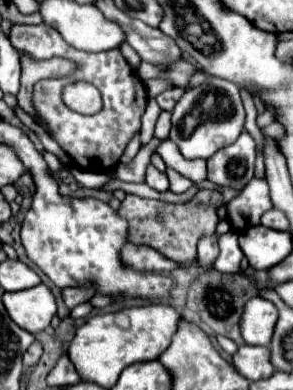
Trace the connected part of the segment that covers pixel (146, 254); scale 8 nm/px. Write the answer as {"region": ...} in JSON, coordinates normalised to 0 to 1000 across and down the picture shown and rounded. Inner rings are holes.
{"region":[[[433,623],[420,633],[420,649],[413,649],[420,669],[454,685],[454,690],[488,690],[488,695],[529,695],[529,700],[549,700],[549,695],[590,695],[604,690],[604,674],[590,664],[563,664],[556,649],[529,644],[529,638],[509,638],[502,628],[447,628]]]}

